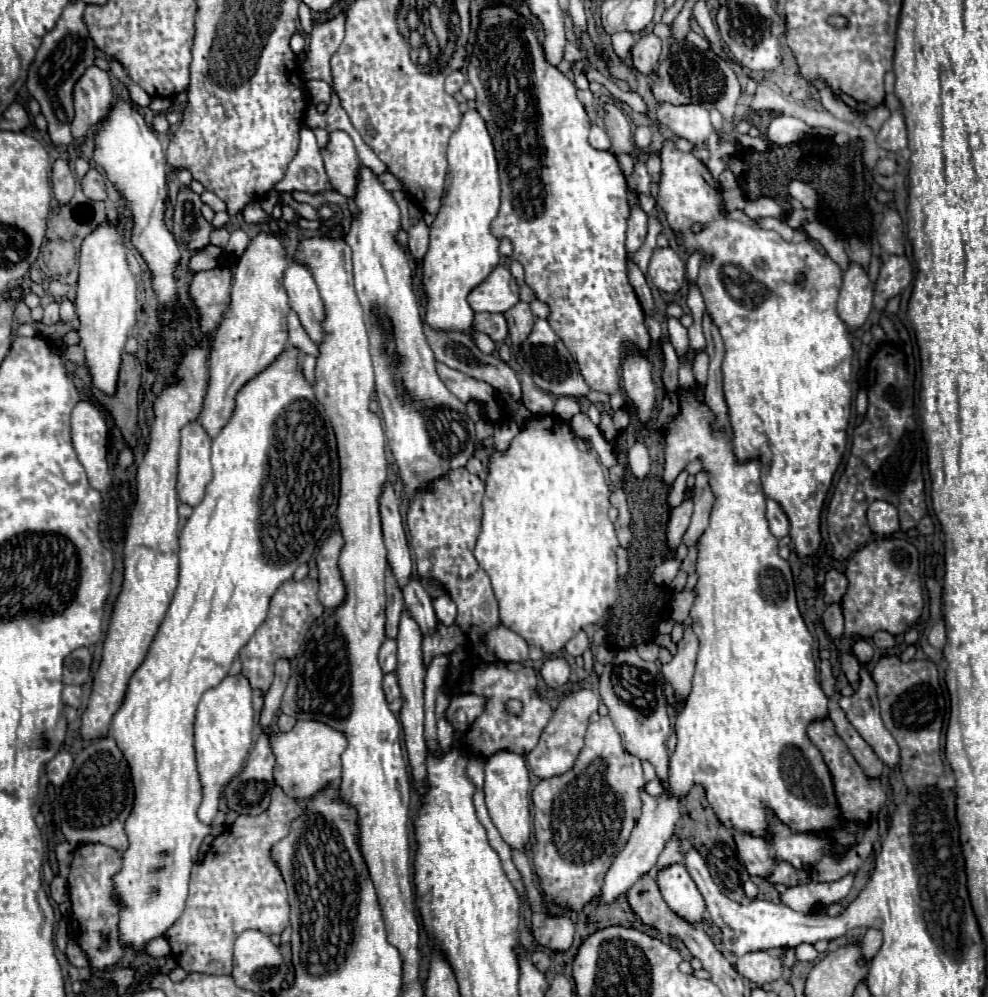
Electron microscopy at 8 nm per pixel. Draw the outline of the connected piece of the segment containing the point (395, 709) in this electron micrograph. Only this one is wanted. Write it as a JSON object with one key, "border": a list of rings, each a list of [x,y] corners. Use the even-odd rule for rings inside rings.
{"border":[[[385,674],[385,678],[383,678],[383,690],[385,690],[385,696],[387,696],[389,710],[393,714],[399,714],[399,710],[401,710],[401,690],[399,690],[395,674]]]}

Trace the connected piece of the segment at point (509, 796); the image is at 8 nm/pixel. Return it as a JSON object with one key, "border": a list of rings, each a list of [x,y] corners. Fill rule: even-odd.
{"border":[[[499,750],[485,758],[485,806],[489,810],[489,816],[493,824],[497,826],[499,834],[511,848],[525,848],[529,834],[531,834],[531,818],[529,818],[529,772],[525,764],[525,756],[511,752],[511,750]]]}

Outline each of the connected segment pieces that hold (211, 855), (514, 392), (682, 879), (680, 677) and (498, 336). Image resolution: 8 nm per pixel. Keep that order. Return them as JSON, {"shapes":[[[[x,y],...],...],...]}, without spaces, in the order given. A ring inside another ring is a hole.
{"shapes":[[[[275,786],[271,804],[261,816],[237,816],[237,820],[215,838],[203,862],[193,866],[185,914],[177,920],[173,928],[169,928],[165,936],[171,946],[171,954],[175,962],[185,972],[231,974],[233,944],[241,932],[253,928],[265,934],[281,934],[289,926],[289,902],[287,902],[285,882],[281,880],[281,872],[277,872],[277,866],[269,856],[269,848],[289,834],[291,820],[297,818],[301,812],[303,808],[293,798],[289,798],[279,786]]],[[[425,324],[425,336],[427,336],[427,342],[429,342],[437,362],[443,362],[449,368],[461,370],[461,372],[465,372],[465,374],[469,374],[469,376],[473,376],[477,380],[483,380],[483,382],[491,384],[499,392],[509,394],[515,402],[523,402],[521,382],[519,382],[517,374],[511,370],[511,366],[505,364],[501,358],[497,358],[493,354],[483,354],[467,334],[461,334],[461,332],[437,332],[437,330],[433,330],[433,328],[429,328]]],[[[675,864],[673,868],[665,868],[665,872],[659,872],[657,884],[667,906],[681,920],[689,924],[699,924],[707,918],[705,900],[691,880],[689,872],[685,872],[683,864]]],[[[687,628],[683,634],[683,640],[677,644],[677,654],[673,656],[673,660],[661,666],[663,678],[671,684],[671,688],[675,690],[675,700],[681,704],[687,700],[691,692],[697,648],[699,648],[699,640],[693,634],[693,630]]],[[[481,312],[475,316],[473,328],[479,332],[485,332],[491,340],[501,342],[507,338],[507,322],[503,314],[491,314],[491,312]]]]}

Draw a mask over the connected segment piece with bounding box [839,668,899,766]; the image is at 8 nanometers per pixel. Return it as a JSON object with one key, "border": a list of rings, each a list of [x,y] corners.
{"border":[[[865,668],[861,670],[861,686],[859,686],[857,694],[849,697],[842,696],[839,706],[847,714],[849,722],[857,728],[857,732],[873,746],[877,756],[885,764],[897,766],[899,764],[899,746],[881,720],[875,682]]]}

